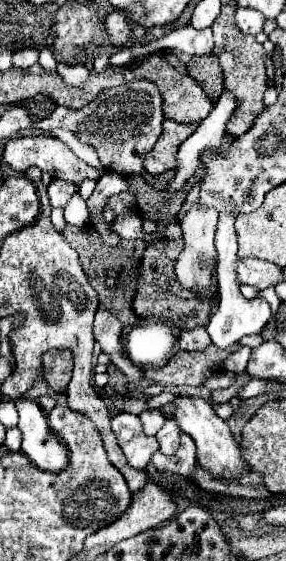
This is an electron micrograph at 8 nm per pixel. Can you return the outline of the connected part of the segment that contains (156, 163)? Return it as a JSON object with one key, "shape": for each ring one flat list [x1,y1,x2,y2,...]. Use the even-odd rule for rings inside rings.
{"shape":[[172,120,162,122,162,134,150,154,144,156,144,168,150,174,162,174,166,170,174,170,176,166,176,152,180,144,194,132,196,124,178,124]]}

